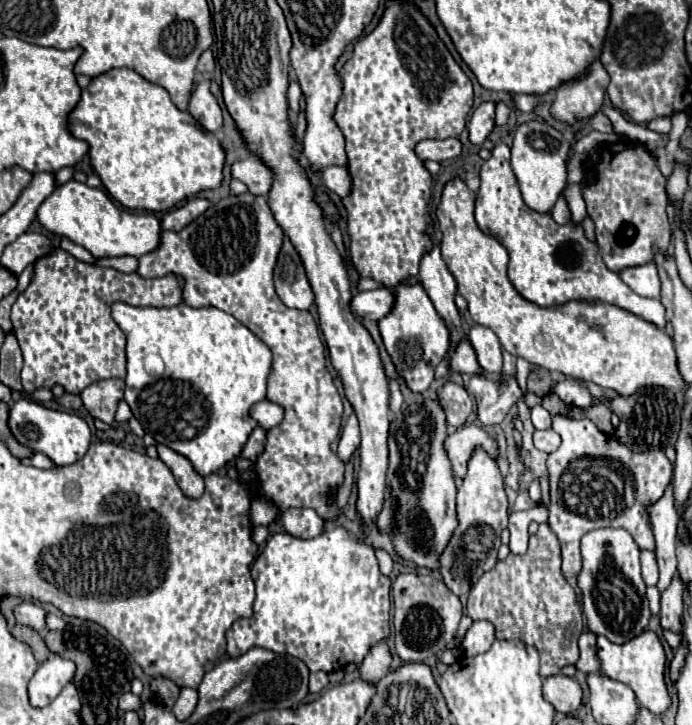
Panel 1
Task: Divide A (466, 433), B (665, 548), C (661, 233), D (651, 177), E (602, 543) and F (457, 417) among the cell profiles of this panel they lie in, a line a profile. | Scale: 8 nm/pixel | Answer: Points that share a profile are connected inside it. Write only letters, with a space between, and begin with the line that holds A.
A
B
C D
E
F

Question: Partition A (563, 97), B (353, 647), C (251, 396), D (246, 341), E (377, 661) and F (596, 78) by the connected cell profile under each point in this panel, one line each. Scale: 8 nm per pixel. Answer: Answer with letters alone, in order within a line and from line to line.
A F
B
C D
E

